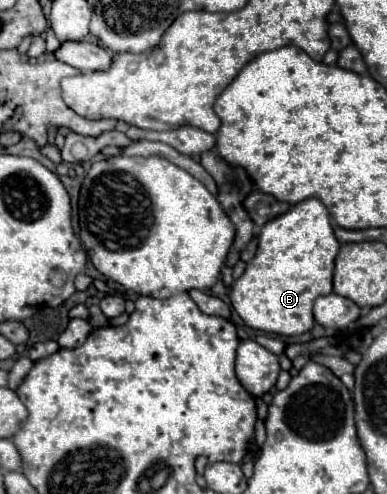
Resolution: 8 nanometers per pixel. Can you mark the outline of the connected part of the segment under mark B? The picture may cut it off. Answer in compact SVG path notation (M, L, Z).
M316 198L294 204L286 214L262 226L256 256L248 262L244 274L234 282L230 292L232 308L246 326L262 332L280 336L310 332L314 326L314 300L332 292L338 248L340 244L334 238L326 206Z

